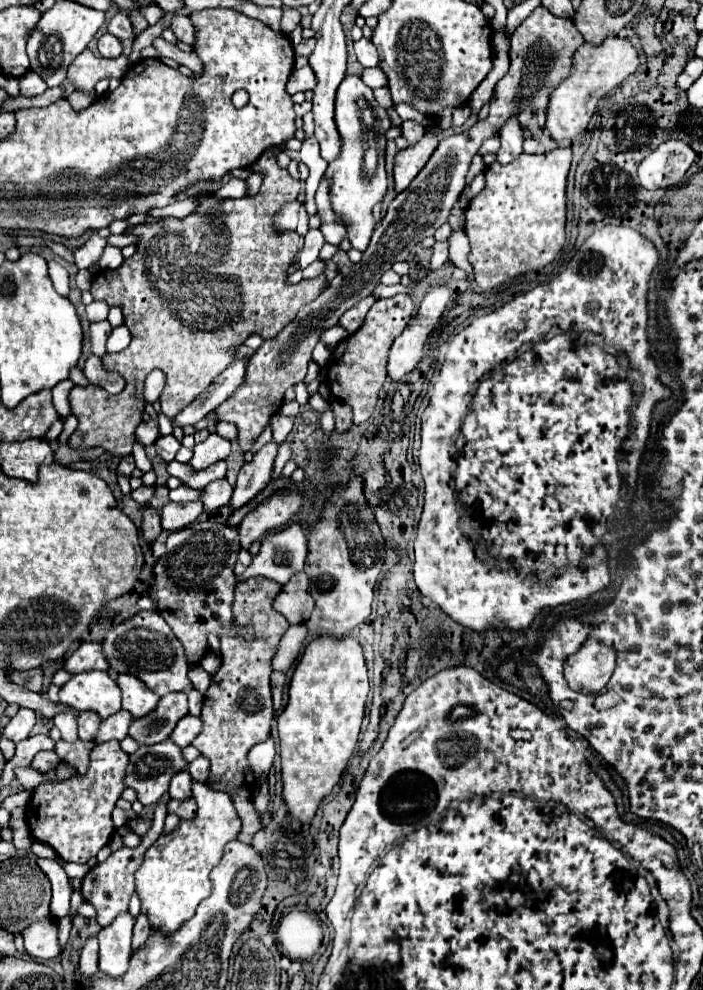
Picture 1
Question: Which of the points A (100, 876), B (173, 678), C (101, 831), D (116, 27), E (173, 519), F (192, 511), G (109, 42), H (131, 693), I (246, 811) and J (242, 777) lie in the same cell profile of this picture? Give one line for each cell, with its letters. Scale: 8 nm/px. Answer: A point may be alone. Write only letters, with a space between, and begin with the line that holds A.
A
B
C
D
E F
G
H
I J

